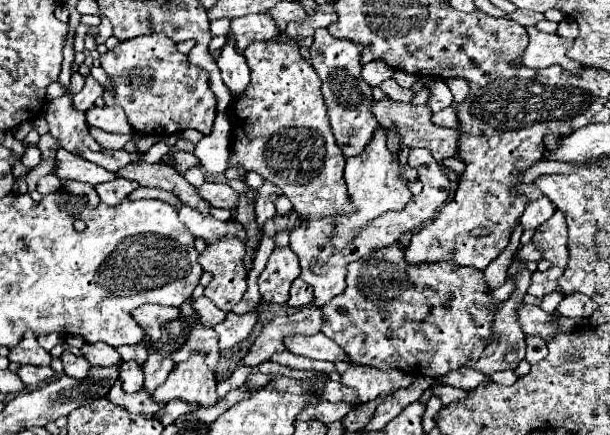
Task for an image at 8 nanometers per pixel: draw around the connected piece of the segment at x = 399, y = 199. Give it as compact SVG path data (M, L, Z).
M376 130L372 142L366 146L362 156L346 160L344 178L350 202L356 206L356 210L352 214L334 216L334 232L330 236L330 246L334 250L344 250L348 244L356 240L356 234L360 234L362 226L368 226L368 222L390 210L402 210L406 202L412 198L406 182L402 180L400 164L392 158L392 152L386 148L386 134L382 130Z

